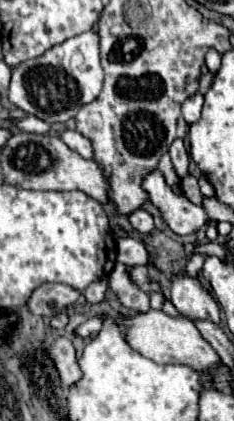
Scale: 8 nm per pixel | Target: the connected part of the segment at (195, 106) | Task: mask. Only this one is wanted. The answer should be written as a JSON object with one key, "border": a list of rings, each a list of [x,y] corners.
{"border":[[[195,93],[193,97],[189,97],[185,103],[183,103],[183,117],[189,125],[197,123],[201,119],[201,109],[203,109],[203,95],[201,93]]]}

